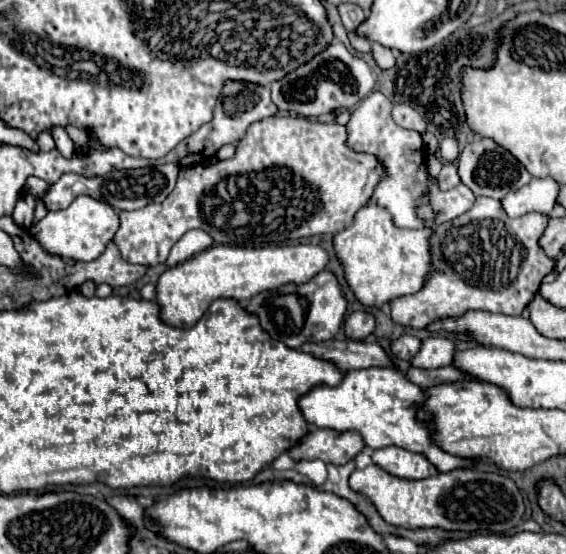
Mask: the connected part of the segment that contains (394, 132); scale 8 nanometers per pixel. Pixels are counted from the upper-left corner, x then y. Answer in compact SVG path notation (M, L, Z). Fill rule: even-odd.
M372 92L360 102L358 108L352 110L350 120L346 124L346 134L348 134L346 146L356 152L366 152L376 156L384 166L384 176L376 184L370 204L384 206L392 214L392 220L398 228L426 228L430 224L436 226L436 224L454 220L456 216L470 210L476 202L476 194L468 186L458 184L456 188L444 192L438 188L436 180L426 172L424 160L416 168L416 156L424 156L422 136L418 132L400 128L392 120L390 112L392 112L392 102L382 92ZM424 204L428 204L436 212L434 218L430 220L418 218L418 210Z

